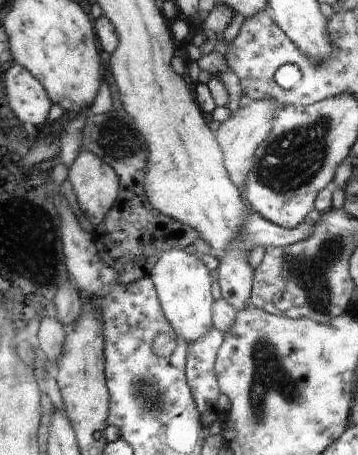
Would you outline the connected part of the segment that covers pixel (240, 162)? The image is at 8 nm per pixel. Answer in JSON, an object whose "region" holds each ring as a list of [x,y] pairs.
{"region":[[[252,100],[246,107],[240,109],[237,115],[231,115],[227,121],[220,124],[217,139],[225,152],[225,164],[228,166],[229,177],[241,191],[248,183],[249,172],[253,167],[253,159],[262,141],[269,136],[273,127],[274,111],[278,103],[272,101]]]}

